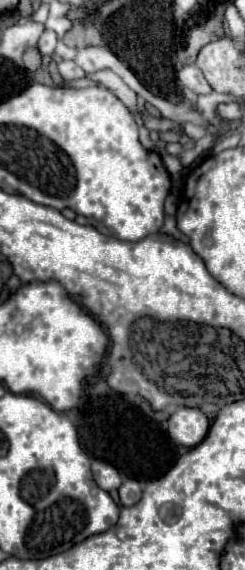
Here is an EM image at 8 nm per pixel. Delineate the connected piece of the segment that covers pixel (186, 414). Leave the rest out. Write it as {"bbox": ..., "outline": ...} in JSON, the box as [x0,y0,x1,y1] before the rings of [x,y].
{"bbox":[168,408,208,448],"outline":[[[178,408],[168,420],[168,436],[186,448],[192,448],[204,440],[208,426],[208,418],[200,410]]]}

